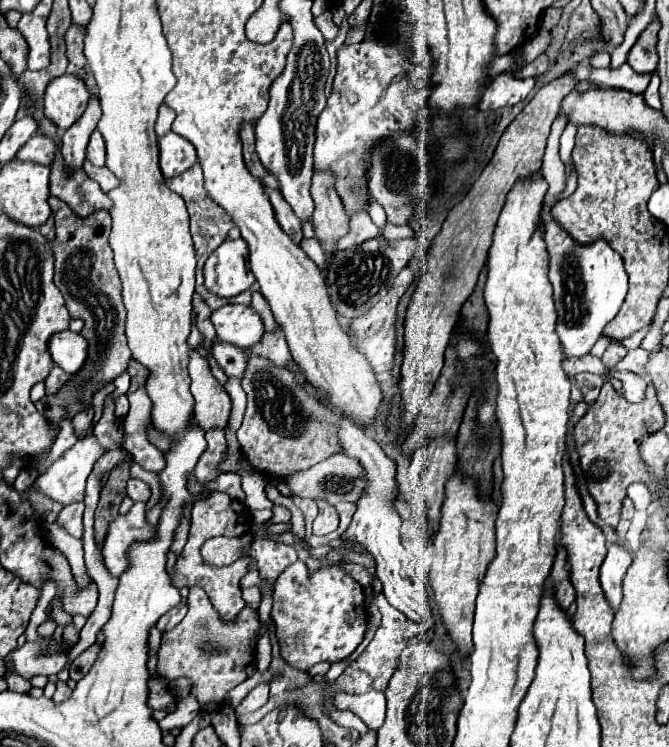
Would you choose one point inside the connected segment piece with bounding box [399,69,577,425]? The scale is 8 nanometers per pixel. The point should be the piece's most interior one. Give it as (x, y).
(458, 254)

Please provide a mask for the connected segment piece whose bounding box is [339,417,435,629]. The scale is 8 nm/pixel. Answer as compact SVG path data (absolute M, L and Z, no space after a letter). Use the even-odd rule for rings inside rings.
M341 417L341 421L339 421L339 439L341 439L343 453L361 461L361 465L367 471L365 493L357 503L357 513L355 513L351 525L347 527L345 533L341 533L341 539L355 541L373 555L373 559L377 561L375 575L383 583L383 595L397 611L401 611L409 619L413 619L417 623L425 623L429 629L433 629L435 619L433 619L433 611L431 611L431 595L429 595L429 589L425 583L425 575L421 575L419 565L409 555L409 551L403 547L401 537L399 537L401 535L399 533L401 517L393 509L393 495L397 493L395 463L383 453L379 443L365 429L353 425L347 417Z

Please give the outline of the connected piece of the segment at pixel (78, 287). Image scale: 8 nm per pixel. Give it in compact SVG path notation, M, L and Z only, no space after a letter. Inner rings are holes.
M49 197L51 211L55 215L55 285L65 297L67 309L71 317L83 319L85 327L81 335L89 341L89 357L85 367L73 375L73 379L53 397L43 397L35 403L35 407L49 417L53 423L59 423L67 413L75 415L81 409L91 407L93 395L105 385L111 383L117 375L121 375L133 355L129 353L127 337L125 337L125 307L121 301L121 279L117 277L117 269L113 265L113 251L109 245L109 229L111 217L107 211L95 211L87 219L77 217L69 205L65 205L57 197Z

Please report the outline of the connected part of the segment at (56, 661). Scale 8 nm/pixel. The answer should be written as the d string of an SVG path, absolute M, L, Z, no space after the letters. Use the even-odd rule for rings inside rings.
M55 635L41 641L27 641L23 647L17 647L13 653L5 655L5 673L17 673L23 679L31 679L35 675L57 675L69 667L67 655L71 649L73 643L67 639L57 641Z

